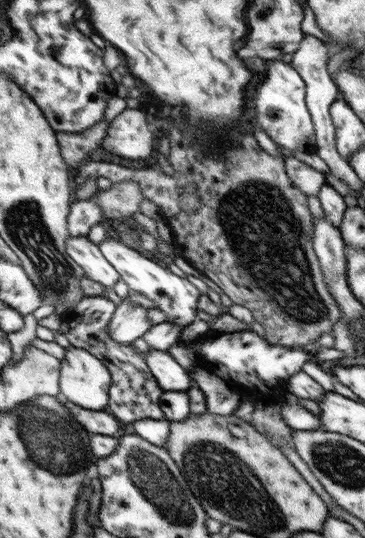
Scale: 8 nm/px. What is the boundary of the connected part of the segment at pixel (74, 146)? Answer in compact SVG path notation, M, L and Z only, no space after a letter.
M115 96L107 101L107 113L103 117L81 133L57 133L57 143L61 149L63 162L72 169L79 168L85 161L88 161L87 153L99 147L100 140L106 135L106 130L110 121L125 109L125 99Z

